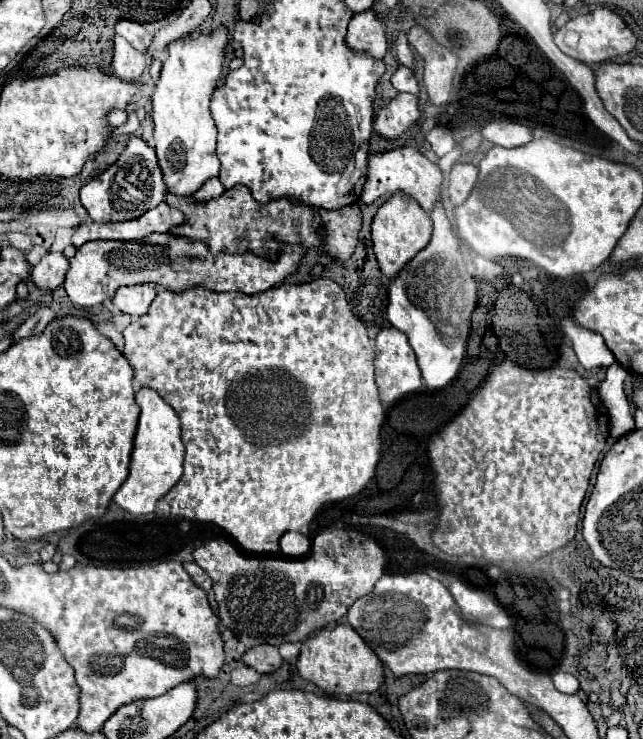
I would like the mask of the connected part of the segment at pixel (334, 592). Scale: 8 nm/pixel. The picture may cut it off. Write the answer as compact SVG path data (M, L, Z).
M329 526L322 528L313 539L311 550L301 558L285 556L255 556L237 548L231 540L219 536L202 541L193 550L193 560L213 580L213 592L219 606L219 620L241 640L247 648L257 644L301 642L315 630L335 624L347 614L351 604L375 588L375 582L385 574L387 556L375 540L357 530Z

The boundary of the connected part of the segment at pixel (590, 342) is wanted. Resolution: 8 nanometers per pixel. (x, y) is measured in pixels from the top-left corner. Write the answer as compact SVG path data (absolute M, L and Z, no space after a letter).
M567 316L563 318L563 332L565 336L573 342L575 354L579 362L589 370L589 368L609 368L615 362L615 356L607 348L605 340L601 334L583 328L575 318Z

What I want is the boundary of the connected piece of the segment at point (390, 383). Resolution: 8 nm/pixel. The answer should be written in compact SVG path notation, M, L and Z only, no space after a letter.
M391 326L391 328L383 328L375 338L375 382L379 386L379 394L383 402L395 402L405 394L419 392L423 386L415 354L409 348L407 338L399 338L397 334L403 334L403 332Z

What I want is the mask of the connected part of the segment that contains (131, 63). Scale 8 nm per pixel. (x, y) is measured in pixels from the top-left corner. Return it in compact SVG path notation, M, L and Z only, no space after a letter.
M115 36L115 54L111 62L111 74L121 80L137 80L147 66L147 56L137 52L123 36Z

